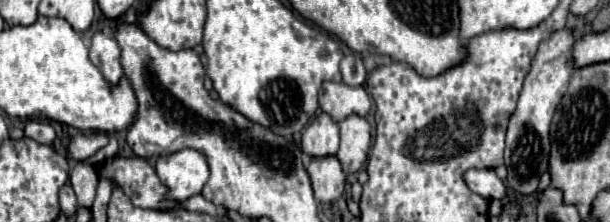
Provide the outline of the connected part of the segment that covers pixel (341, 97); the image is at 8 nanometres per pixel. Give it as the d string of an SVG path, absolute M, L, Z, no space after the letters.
M326 81L322 85L320 109L328 113L336 123L354 113L366 117L370 107L372 107L370 95L362 85L350 87L346 83L332 83L332 81Z

